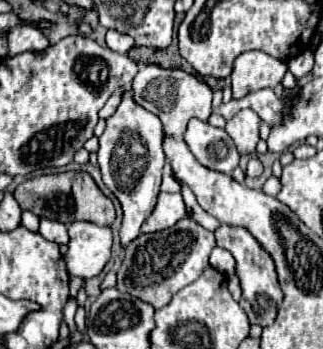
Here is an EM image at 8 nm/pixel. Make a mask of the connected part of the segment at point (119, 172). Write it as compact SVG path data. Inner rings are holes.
M132 88L122 92L122 100L116 112L106 118L106 130L98 138L98 164L102 170L104 184L112 190L112 194L120 200L124 210L124 220L120 228L122 246L132 242L140 234L142 222L152 214L156 206L156 198L160 192L162 168L164 168L164 152L162 152L162 122L158 116L140 108L136 100L132 100Z

